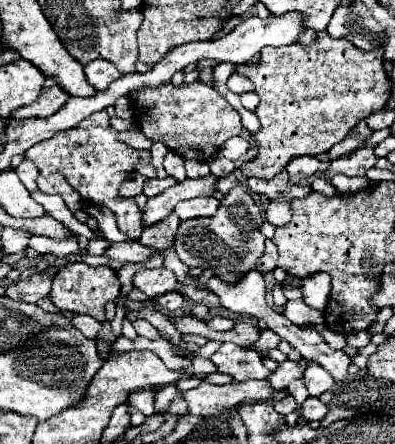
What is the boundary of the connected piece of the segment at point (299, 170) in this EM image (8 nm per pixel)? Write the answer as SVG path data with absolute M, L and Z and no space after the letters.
M301 155L301 157L295 157L291 159L291 163L287 165L287 173L289 173L289 179L291 183L303 179L303 177L309 177L309 175L315 175L321 171L321 161L315 159L315 157L309 157L309 155Z

